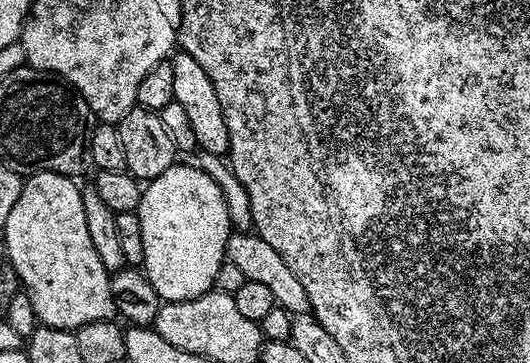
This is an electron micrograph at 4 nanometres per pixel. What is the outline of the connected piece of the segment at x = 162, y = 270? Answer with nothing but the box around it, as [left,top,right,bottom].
[136,162,231,301]

